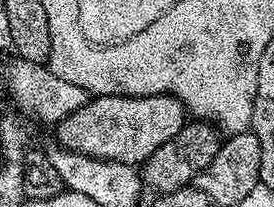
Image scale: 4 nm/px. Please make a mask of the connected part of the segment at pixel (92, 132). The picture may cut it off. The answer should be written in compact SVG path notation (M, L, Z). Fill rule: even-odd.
M160 93L154 97L94 96L75 117L63 119L55 133L64 148L104 161L124 161L140 167L163 143L175 139L187 124L187 110L178 97Z

